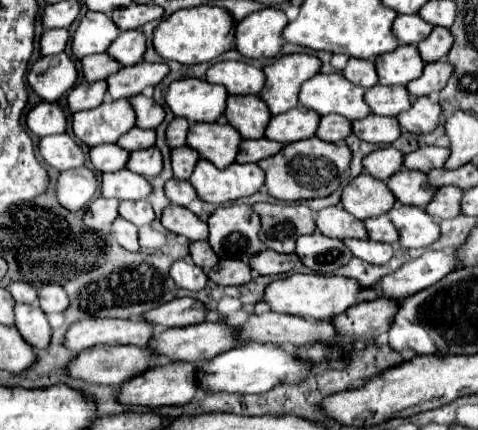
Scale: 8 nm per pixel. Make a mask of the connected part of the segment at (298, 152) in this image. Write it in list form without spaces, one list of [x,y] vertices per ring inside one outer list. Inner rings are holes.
[[[317,136],[285,144],[283,150],[271,158],[265,158],[259,162],[263,172],[267,174],[265,186],[271,196],[279,200],[307,200],[307,198],[321,198],[333,194],[343,180],[343,174],[349,170],[351,164],[351,150],[349,146],[341,142],[323,142],[317,140]]]

